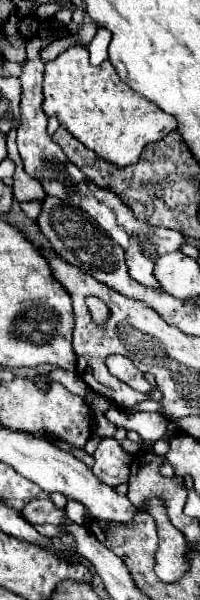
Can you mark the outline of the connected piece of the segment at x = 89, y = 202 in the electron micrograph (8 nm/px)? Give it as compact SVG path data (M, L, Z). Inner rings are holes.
M36 36L28 40L26 44L28 56L26 56L22 74L20 74L22 102L20 102L20 126L18 126L16 144L20 150L24 170L44 186L46 196L60 198L64 204L70 204L70 206L80 206L80 210L92 216L112 236L112 240L124 248L126 262L128 262L128 274L132 276L132 280L140 282L146 288L152 286L158 290L160 284L156 282L156 276L154 276L156 258L160 258L166 252L178 250L180 244L184 244L184 236L176 230L168 230L162 226L148 226L148 222L138 222L132 210L128 210L128 206L120 202L120 196L112 194L112 190L100 190L100 186L96 186L90 178L84 178L84 174L80 172L80 168L74 162L68 162L68 156L60 150L60 144L56 144L54 136L48 134L48 118L42 110L44 62L40 60L40 46L42 46L42 40L38 40Z

